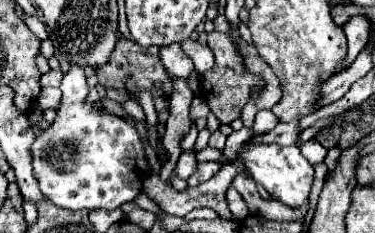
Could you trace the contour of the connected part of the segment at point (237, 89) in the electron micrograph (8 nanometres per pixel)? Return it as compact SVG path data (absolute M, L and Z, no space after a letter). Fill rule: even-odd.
M218 31L208 33L208 47L212 49L214 57L216 57L216 65L202 75L202 91L204 91L202 97L206 99L212 113L222 123L232 123L234 119L240 119L242 107L248 103L252 91L264 89L266 81L260 75L248 75L244 59L242 59L242 55L238 53L236 45L232 43L232 39L228 35L218 33Z

